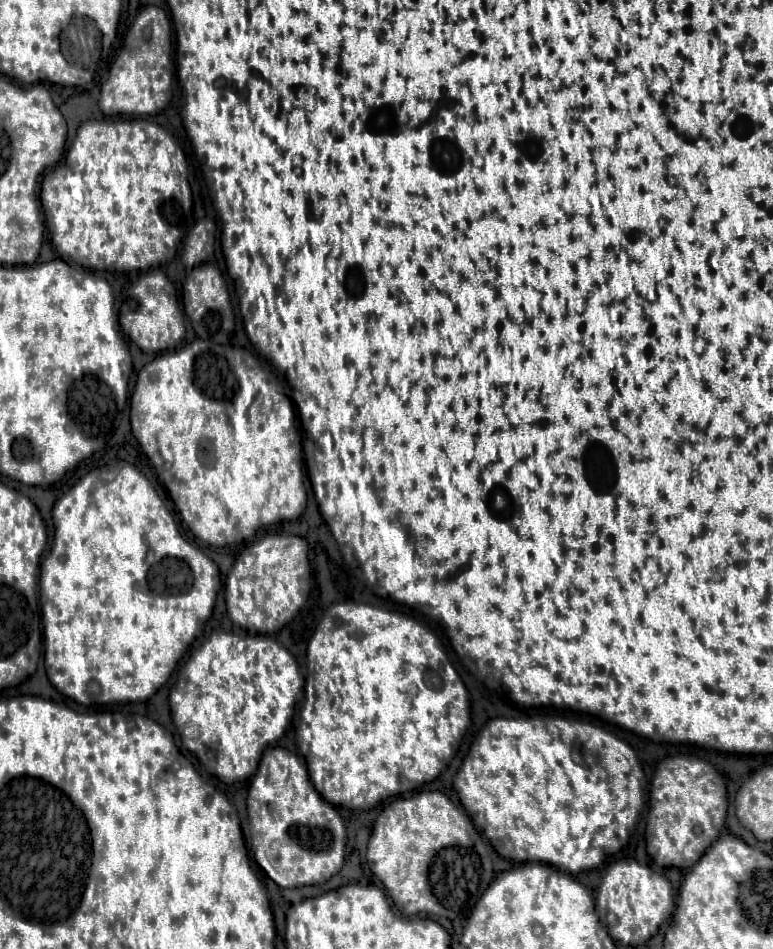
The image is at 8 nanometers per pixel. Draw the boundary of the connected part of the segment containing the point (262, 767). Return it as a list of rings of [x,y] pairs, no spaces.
[[[267,748],[248,790],[255,862],[281,888],[323,884],[345,862],[347,832],[337,808],[313,790],[307,766],[285,748]]]

